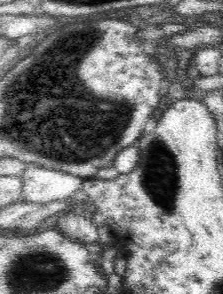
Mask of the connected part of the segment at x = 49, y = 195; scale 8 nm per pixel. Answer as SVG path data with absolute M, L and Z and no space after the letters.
M29 163L25 166L21 180L23 180L21 199L43 205L50 201L79 197L85 179L58 169Z

